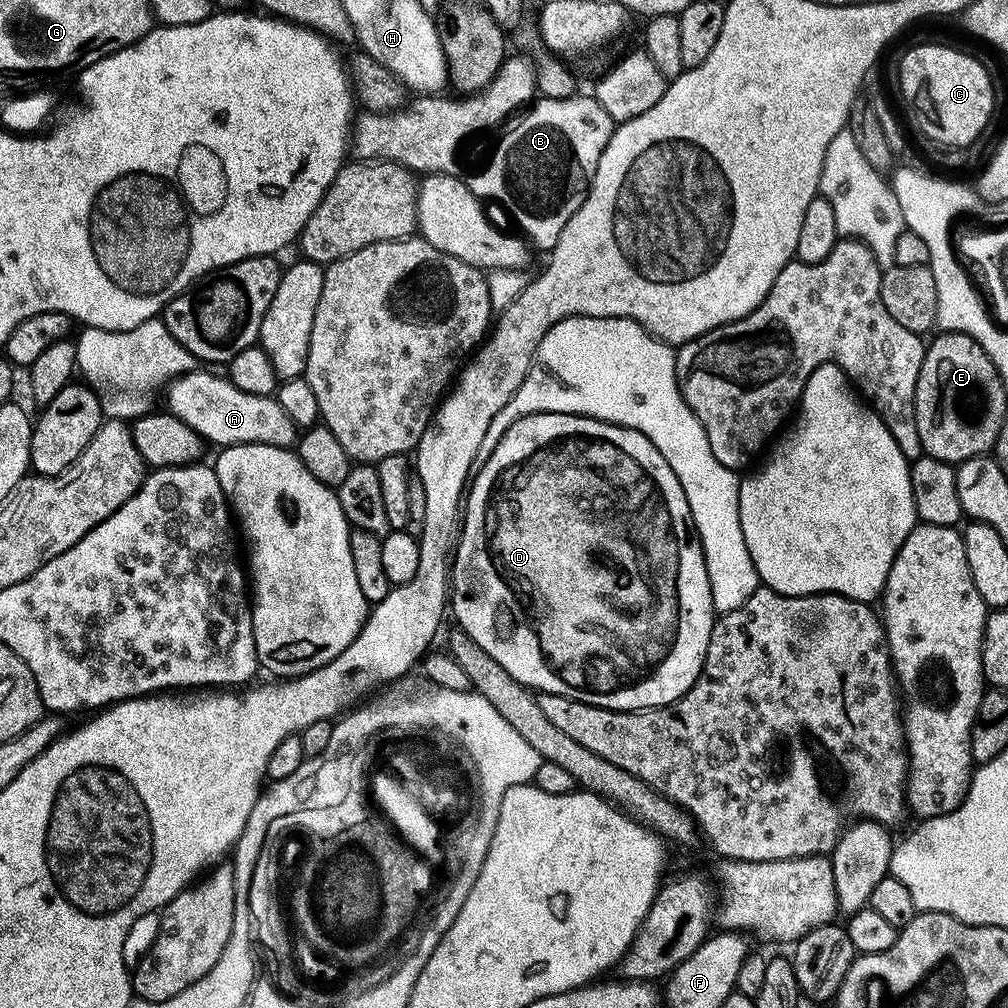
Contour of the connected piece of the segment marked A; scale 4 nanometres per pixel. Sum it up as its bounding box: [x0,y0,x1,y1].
[167,370,298,449]

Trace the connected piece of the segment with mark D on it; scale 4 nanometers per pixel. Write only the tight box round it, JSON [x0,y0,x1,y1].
[450,410,714,712]

